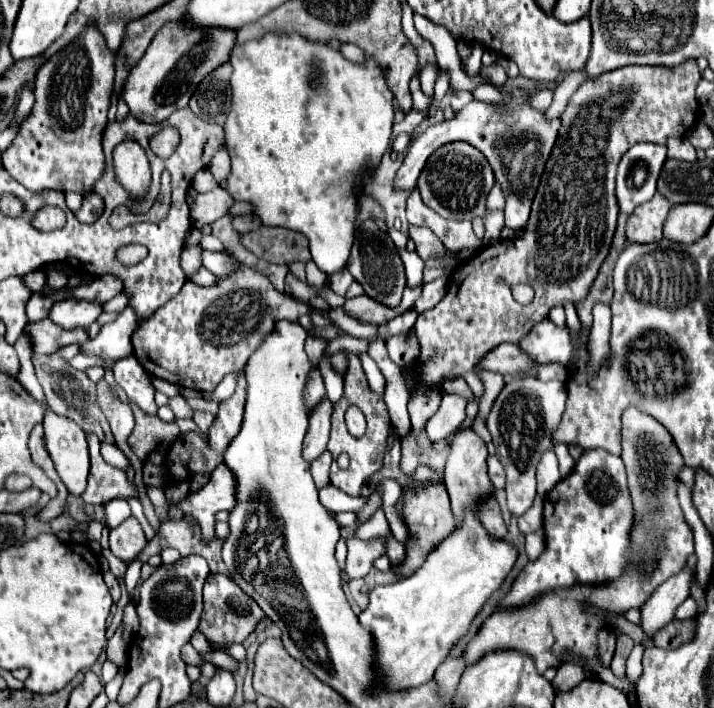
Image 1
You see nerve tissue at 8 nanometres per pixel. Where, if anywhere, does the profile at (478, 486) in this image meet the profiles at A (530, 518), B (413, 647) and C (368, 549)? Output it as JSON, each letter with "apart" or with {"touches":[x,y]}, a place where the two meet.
{"A":"apart","B":{"touches":[463,513]},"C":"apart"}

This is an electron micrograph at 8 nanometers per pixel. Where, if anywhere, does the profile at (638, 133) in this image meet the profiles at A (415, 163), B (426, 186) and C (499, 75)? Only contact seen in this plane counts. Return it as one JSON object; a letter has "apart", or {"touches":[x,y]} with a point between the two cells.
{"A":{"touches":[541,173]},"B":{"touches":[491,244]},"C":"apart"}

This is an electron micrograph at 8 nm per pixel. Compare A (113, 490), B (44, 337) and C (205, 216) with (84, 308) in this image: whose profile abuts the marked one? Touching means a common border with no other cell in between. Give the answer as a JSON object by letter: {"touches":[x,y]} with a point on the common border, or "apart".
{"A":"apart","B":{"touches":[65,327]},"C":"apart"}

